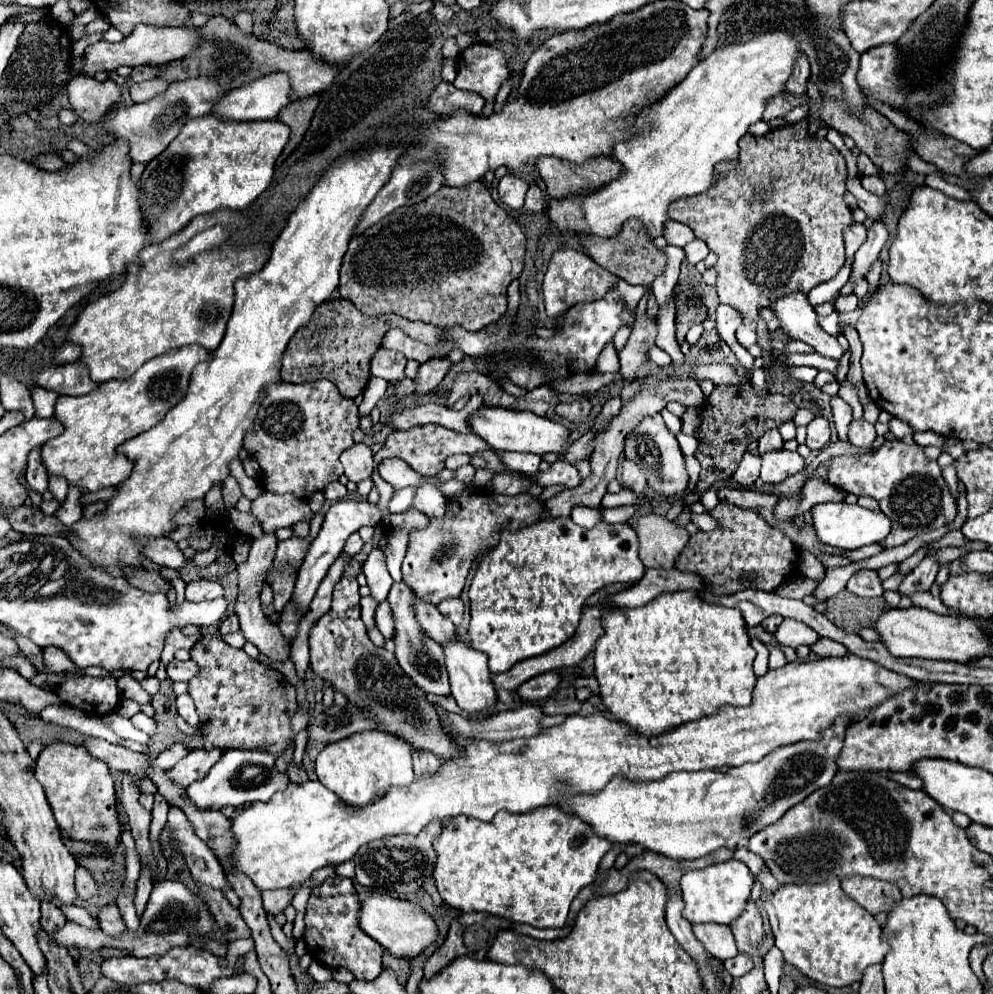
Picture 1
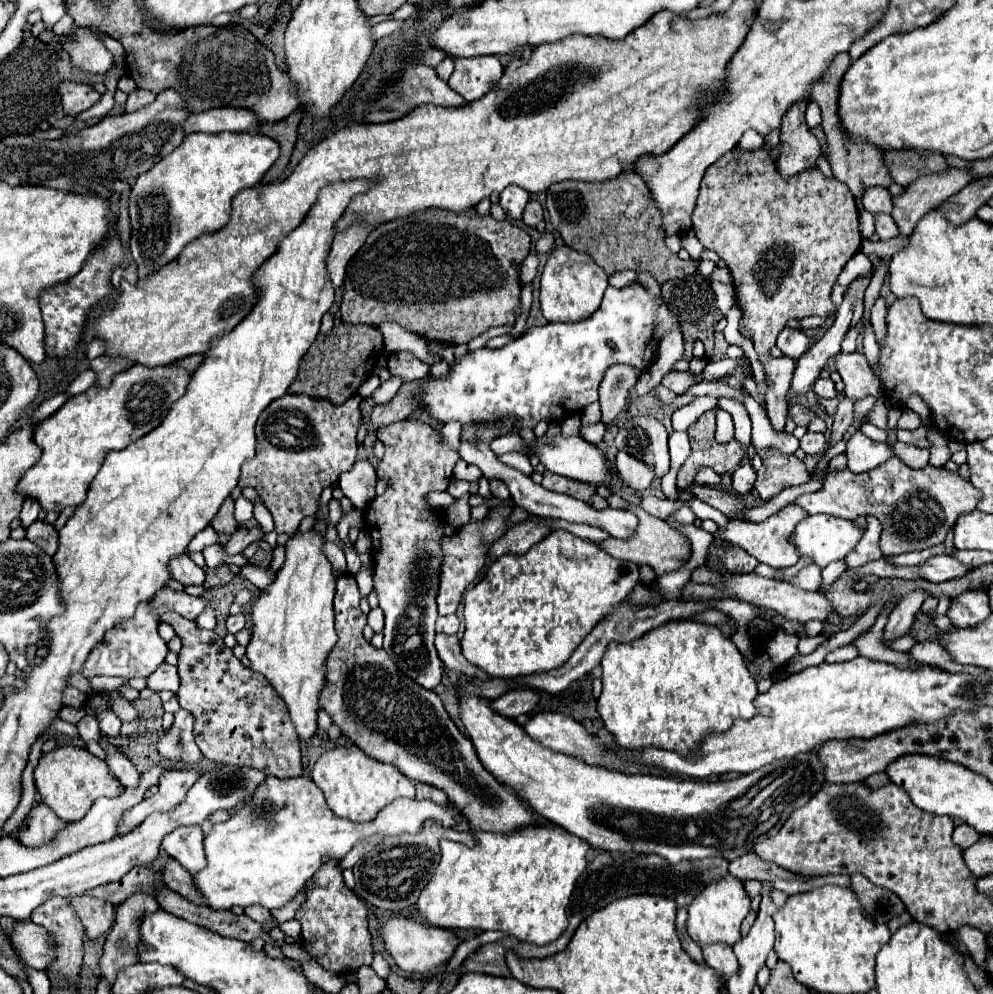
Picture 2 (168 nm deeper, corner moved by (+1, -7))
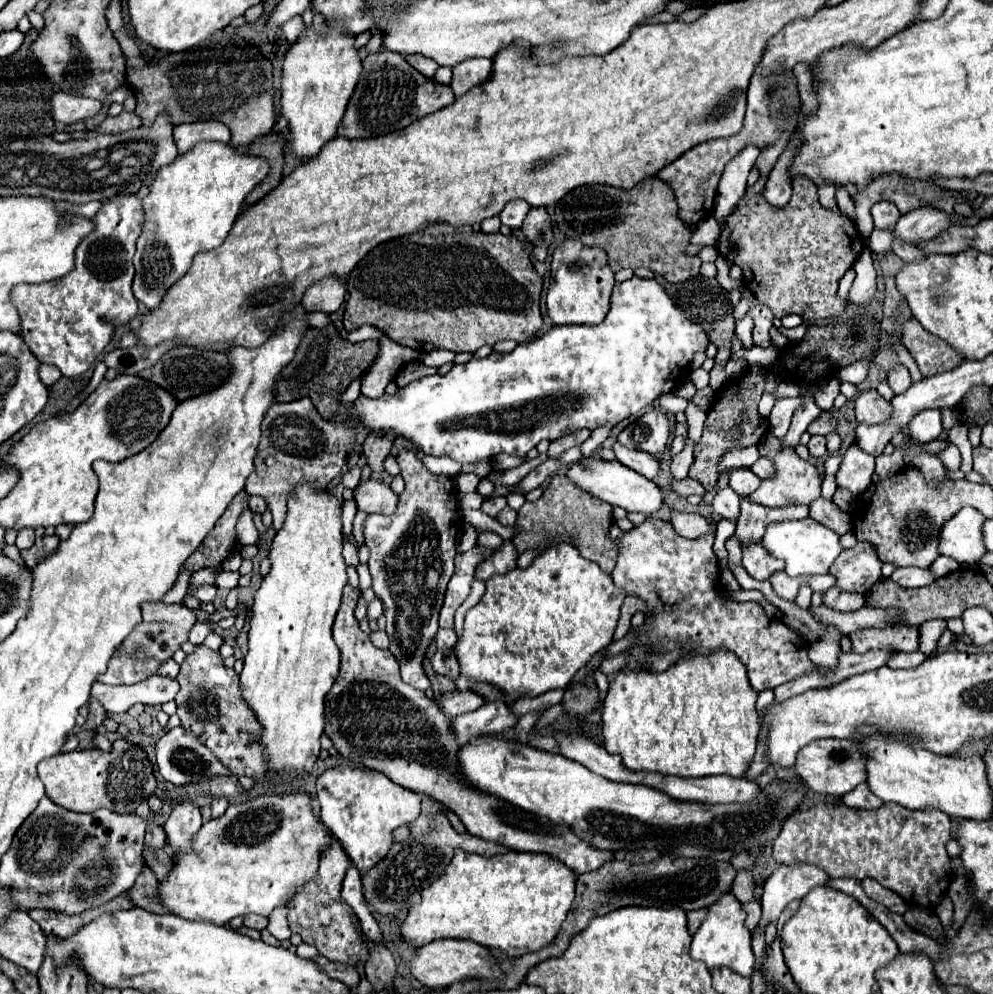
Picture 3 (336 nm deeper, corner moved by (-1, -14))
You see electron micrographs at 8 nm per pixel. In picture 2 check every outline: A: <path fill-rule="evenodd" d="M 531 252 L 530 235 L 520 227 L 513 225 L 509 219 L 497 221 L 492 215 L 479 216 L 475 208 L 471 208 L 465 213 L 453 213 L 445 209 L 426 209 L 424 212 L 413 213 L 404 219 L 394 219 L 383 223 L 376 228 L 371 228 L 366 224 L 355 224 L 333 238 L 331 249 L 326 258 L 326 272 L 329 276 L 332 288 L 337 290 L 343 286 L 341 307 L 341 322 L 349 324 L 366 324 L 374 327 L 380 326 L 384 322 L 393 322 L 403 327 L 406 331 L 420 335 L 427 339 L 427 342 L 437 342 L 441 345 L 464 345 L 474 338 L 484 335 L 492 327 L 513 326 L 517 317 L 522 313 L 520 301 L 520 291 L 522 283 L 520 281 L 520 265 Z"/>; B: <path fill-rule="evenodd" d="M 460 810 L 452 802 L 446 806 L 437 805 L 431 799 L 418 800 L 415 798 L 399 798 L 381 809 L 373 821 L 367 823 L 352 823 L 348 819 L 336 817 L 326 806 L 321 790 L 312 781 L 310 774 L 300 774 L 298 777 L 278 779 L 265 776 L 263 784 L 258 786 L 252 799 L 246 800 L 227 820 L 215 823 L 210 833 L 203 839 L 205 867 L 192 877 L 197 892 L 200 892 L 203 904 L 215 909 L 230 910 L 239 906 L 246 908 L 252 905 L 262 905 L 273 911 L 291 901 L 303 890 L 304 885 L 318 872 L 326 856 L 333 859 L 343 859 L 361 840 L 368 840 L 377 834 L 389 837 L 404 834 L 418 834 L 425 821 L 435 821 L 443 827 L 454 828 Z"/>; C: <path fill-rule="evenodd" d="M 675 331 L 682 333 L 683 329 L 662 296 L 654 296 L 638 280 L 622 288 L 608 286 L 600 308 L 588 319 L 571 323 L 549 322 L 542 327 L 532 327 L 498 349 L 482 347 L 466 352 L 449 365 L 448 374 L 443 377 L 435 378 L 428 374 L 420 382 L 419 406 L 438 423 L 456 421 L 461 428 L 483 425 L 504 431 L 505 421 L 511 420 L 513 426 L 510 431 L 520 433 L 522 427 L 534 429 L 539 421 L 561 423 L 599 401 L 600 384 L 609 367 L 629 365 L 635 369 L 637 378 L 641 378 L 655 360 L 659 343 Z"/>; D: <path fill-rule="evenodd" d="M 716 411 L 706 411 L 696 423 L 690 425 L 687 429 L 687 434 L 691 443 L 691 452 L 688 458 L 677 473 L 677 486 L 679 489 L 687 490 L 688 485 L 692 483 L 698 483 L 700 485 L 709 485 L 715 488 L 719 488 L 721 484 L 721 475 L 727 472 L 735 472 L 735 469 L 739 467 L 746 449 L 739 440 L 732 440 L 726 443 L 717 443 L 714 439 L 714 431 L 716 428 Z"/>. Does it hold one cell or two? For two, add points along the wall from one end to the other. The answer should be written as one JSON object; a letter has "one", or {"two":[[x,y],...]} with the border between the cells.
{"A":{"two":[[372,229],[347,263],[343,285]]},"B":"one","C":"one","D":{"two":[[720,475],[711,468],[703,467],[695,475],[695,481]]}}

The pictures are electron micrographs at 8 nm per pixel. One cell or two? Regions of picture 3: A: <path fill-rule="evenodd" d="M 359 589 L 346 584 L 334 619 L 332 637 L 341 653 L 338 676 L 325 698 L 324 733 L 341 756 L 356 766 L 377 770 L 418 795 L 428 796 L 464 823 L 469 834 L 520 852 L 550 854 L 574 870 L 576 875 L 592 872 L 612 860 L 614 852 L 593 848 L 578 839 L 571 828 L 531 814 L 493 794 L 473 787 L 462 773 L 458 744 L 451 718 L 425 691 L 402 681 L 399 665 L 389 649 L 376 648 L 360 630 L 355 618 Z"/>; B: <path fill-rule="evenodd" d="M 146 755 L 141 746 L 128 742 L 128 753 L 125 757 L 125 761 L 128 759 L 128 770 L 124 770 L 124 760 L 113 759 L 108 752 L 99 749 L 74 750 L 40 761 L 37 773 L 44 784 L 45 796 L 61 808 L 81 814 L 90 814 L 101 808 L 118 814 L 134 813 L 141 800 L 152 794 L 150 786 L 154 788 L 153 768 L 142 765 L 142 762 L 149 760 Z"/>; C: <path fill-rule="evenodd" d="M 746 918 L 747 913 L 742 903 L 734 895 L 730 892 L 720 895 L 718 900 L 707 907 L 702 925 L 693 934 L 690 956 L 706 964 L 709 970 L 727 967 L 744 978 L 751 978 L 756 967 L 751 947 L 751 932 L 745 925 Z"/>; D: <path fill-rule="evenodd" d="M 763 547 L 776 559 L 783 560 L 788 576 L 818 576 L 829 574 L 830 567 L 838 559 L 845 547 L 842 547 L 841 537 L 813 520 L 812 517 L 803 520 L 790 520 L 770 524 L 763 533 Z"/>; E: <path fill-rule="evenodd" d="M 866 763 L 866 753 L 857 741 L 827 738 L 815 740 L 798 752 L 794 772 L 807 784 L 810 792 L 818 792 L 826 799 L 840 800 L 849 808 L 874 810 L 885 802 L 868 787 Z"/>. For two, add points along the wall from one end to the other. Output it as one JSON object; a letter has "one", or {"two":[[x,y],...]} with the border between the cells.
{"A":"one","B":"one","C":"one","D":"one","E":{"two":[[866,783],[860,783],[840,800]]}}

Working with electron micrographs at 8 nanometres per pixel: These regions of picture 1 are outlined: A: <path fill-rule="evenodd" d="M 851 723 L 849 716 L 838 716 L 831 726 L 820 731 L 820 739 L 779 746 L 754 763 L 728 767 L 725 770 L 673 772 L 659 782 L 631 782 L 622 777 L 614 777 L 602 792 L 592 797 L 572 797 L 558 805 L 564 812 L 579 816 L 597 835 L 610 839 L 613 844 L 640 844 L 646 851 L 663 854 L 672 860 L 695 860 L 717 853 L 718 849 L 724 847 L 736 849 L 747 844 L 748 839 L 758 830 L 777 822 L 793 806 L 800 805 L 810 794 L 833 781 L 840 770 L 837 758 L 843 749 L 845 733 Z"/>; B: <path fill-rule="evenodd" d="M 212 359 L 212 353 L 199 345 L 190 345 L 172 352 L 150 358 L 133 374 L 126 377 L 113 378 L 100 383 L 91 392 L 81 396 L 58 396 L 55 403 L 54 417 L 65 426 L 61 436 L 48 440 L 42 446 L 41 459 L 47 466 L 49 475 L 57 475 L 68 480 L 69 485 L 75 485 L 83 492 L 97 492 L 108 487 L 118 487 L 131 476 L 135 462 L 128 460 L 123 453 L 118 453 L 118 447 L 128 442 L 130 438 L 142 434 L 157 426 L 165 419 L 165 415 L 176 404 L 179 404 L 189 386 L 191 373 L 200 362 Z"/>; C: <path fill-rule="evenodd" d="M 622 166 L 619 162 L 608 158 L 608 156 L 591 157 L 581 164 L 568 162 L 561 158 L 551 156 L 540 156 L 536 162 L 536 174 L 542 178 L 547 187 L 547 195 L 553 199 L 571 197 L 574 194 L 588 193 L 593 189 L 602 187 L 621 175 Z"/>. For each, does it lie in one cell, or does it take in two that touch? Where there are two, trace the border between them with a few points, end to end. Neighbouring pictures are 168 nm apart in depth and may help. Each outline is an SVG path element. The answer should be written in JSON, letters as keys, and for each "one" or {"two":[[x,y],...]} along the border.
{"A":"one","B":"one","C":"one"}

